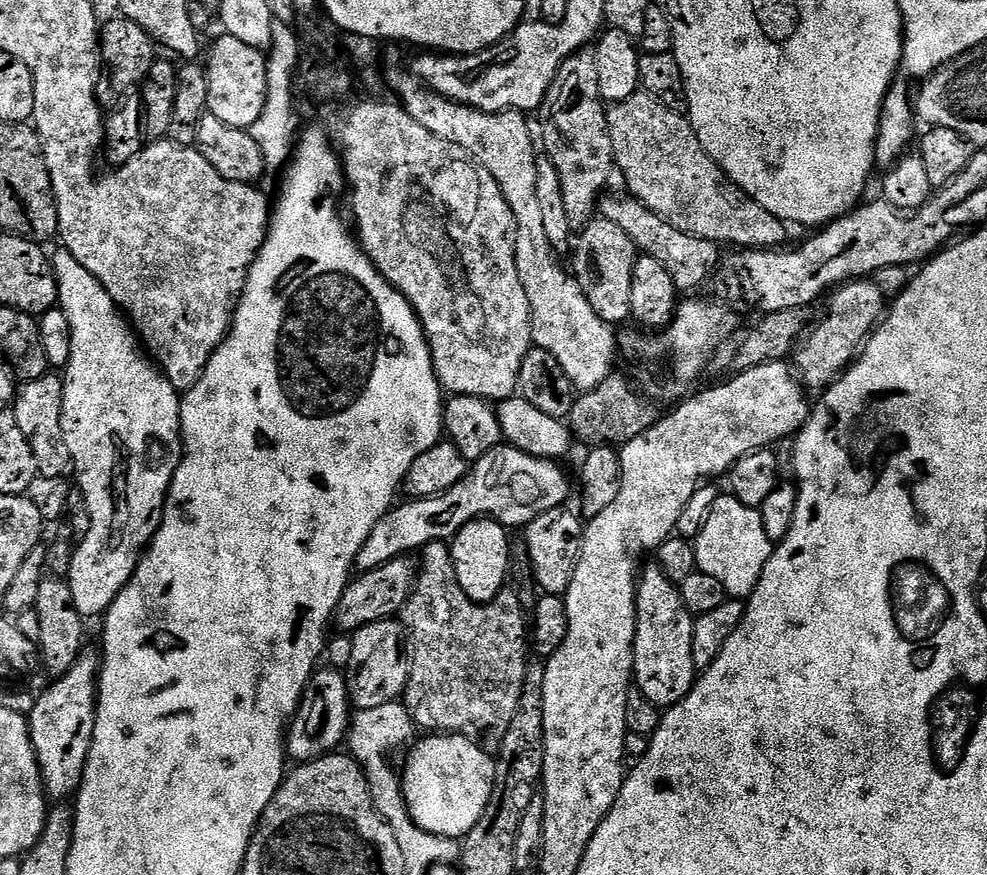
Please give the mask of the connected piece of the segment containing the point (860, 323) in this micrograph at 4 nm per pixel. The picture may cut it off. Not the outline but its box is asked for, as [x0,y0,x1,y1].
[794,279,886,389]

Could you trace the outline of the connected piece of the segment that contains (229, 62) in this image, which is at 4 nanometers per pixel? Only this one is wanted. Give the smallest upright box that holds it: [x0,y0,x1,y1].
[206,34,268,129]

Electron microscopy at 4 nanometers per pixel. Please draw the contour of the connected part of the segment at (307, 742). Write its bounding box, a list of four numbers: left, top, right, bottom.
[286,666,354,765]

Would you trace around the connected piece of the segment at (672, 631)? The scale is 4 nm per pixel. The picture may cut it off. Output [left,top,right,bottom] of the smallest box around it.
[632,566,696,709]

